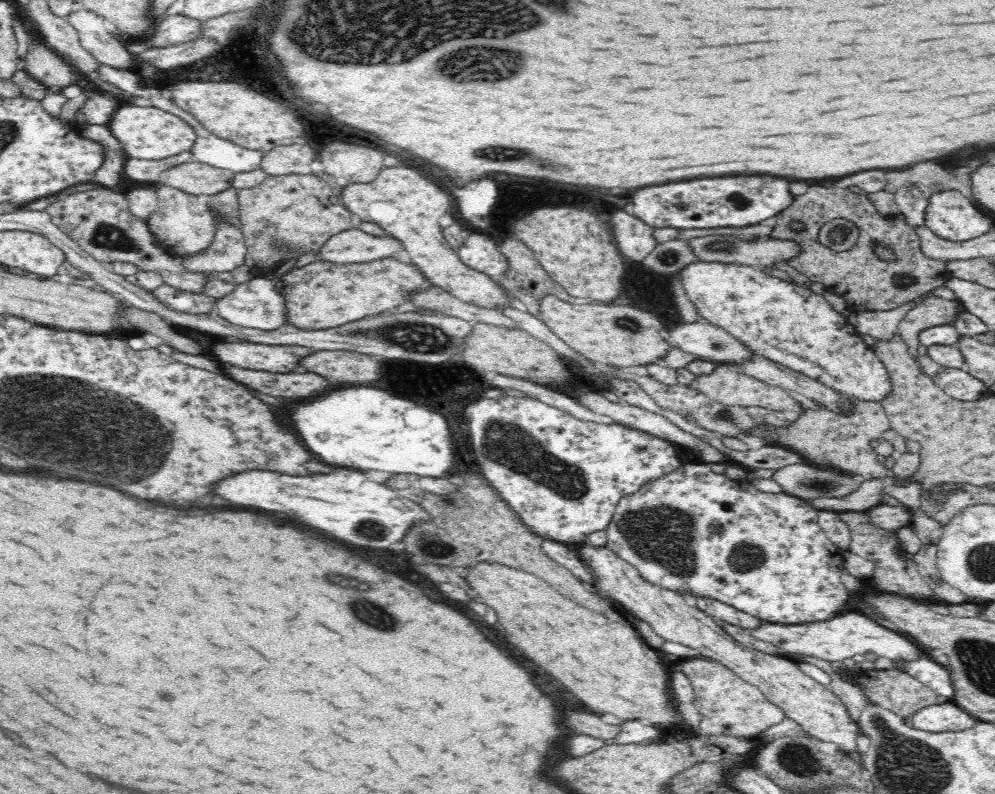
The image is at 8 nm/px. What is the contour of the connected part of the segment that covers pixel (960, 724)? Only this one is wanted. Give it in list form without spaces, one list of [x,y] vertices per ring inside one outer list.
[[[947,700],[945,703],[921,708],[918,712],[906,718],[907,724],[926,732],[956,732],[964,728],[972,728],[976,720],[966,714],[963,708]]]

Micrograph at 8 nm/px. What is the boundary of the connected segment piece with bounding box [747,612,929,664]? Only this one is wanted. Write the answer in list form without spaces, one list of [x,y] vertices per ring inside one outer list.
[[[856,612],[836,616],[836,618],[826,620],[826,622],[798,624],[798,626],[790,626],[790,624],[782,626],[782,624],[763,622],[756,630],[747,632],[758,640],[779,647],[786,656],[808,654],[808,656],[816,656],[816,658],[828,660],[828,662],[842,662],[846,658],[852,658],[852,656],[864,654],[864,652],[874,652],[874,654],[890,658],[898,664],[906,662],[906,660],[920,660],[920,658],[929,656],[928,652],[916,646],[912,639],[886,630],[880,624],[876,624],[874,620],[870,620],[868,616],[862,616],[862,614],[856,614]]]

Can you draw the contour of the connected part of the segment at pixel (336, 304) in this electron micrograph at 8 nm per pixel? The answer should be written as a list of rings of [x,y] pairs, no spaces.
[[[388,257],[360,264],[326,264],[326,262],[311,262],[303,267],[295,268],[291,272],[277,278],[280,285],[280,291],[285,300],[286,314],[288,314],[288,323],[294,324],[300,330],[324,330],[342,326],[352,320],[360,320],[390,308],[396,308],[398,304],[406,302],[406,292],[412,294],[410,290],[423,289],[430,287],[428,279],[422,275],[420,269],[407,258],[394,259]]]

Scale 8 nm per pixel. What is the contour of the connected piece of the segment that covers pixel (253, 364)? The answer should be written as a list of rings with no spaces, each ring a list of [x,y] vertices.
[[[216,342],[210,350],[222,362],[266,372],[294,372],[300,358],[312,352],[304,346],[266,346],[250,342]]]

